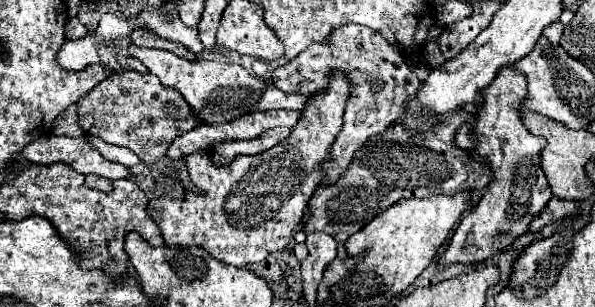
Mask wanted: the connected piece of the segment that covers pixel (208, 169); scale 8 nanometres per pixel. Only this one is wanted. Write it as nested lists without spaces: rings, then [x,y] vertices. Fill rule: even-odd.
[[[338,71],[328,77],[324,93],[312,93],[308,99],[310,103],[300,111],[300,119],[288,139],[264,153],[252,157],[238,155],[228,165],[216,165],[210,153],[202,149],[188,155],[190,181],[200,193],[184,189],[180,199],[164,195],[148,201],[146,207],[146,213],[160,227],[166,245],[200,245],[232,267],[260,263],[270,253],[288,247],[322,179],[320,163],[342,129],[346,99],[350,99],[350,79]]]

